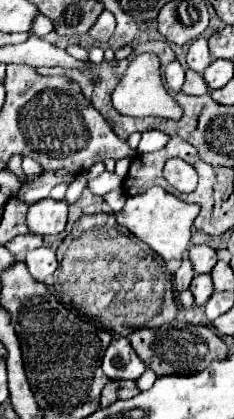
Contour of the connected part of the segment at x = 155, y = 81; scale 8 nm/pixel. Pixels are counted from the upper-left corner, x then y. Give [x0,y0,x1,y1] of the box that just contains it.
[112,53,182,120]

